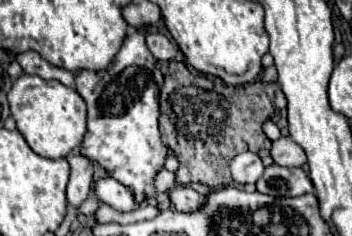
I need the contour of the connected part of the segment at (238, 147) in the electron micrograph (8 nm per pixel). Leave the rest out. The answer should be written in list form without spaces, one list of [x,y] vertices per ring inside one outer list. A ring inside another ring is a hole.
[[[171,60],[161,90],[159,128],[163,142],[175,152],[181,164],[177,170],[177,184],[187,186],[189,182],[199,182],[217,190],[233,182],[229,164],[235,154],[251,150],[261,158],[267,158],[271,140],[263,134],[261,124],[281,106],[285,106],[285,96],[277,82],[227,86],[219,78],[193,74],[183,62]],[[191,140],[197,144],[191,144]]]

